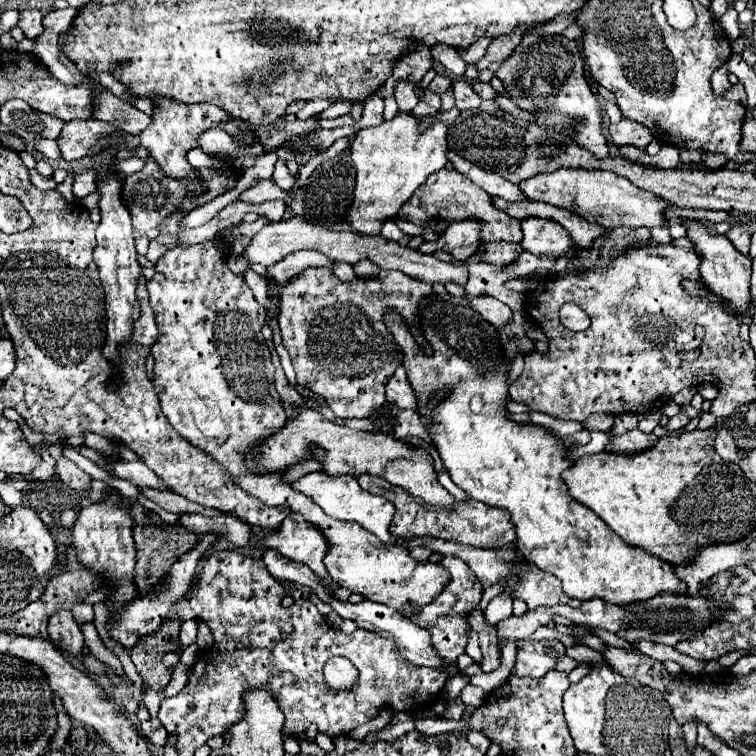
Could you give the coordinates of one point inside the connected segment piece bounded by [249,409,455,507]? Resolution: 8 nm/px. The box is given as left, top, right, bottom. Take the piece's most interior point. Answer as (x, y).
(353, 452)

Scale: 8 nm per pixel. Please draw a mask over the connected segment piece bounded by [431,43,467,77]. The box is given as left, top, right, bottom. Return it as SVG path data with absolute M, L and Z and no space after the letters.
M435 43L431 47L431 55L433 59L437 59L445 69L449 69L455 77L461 77L467 69L465 61L461 61L461 57L457 55L457 49L451 47L451 45L445 45L445 43Z

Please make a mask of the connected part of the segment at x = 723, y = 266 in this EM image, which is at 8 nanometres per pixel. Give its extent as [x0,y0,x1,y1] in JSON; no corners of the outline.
[683,219,751,315]

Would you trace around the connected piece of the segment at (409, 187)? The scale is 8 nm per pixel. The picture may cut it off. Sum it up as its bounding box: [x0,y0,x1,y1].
[347,111,447,235]

